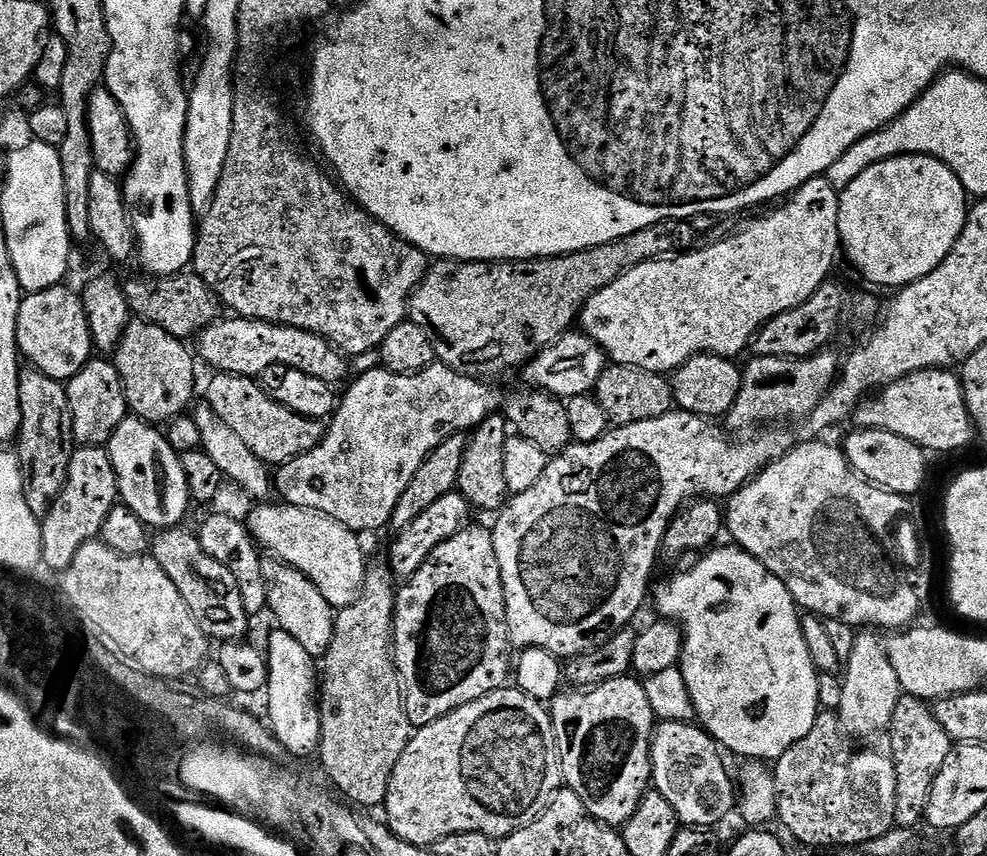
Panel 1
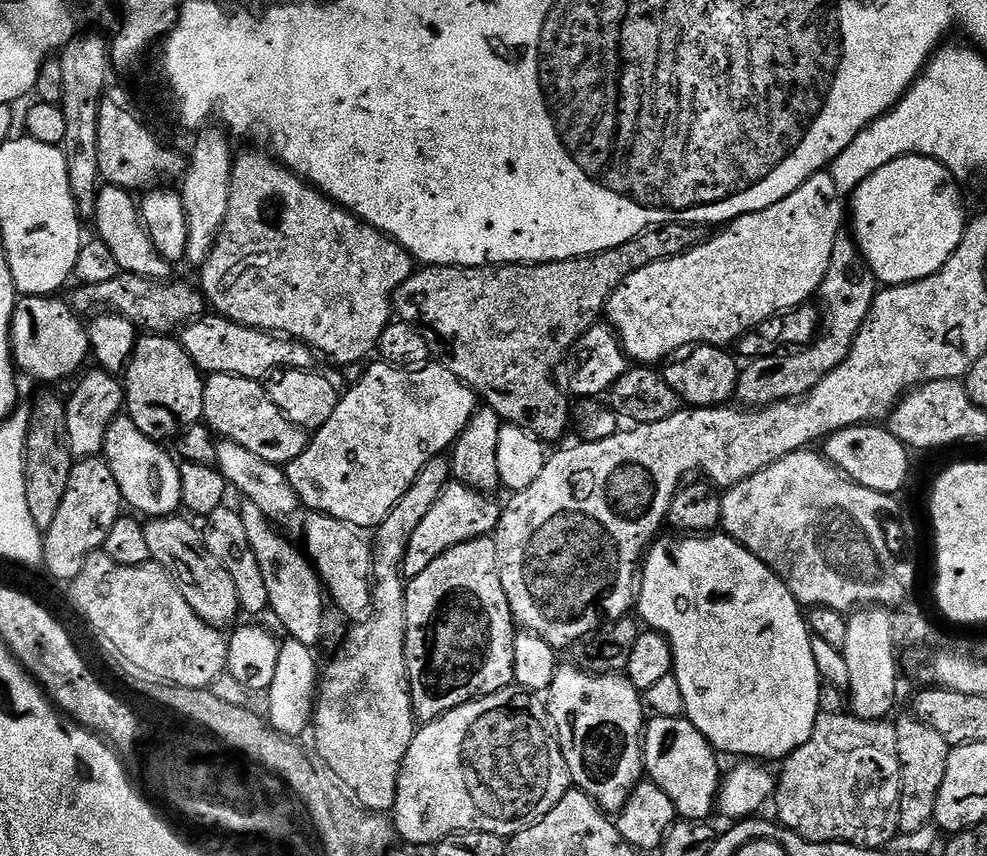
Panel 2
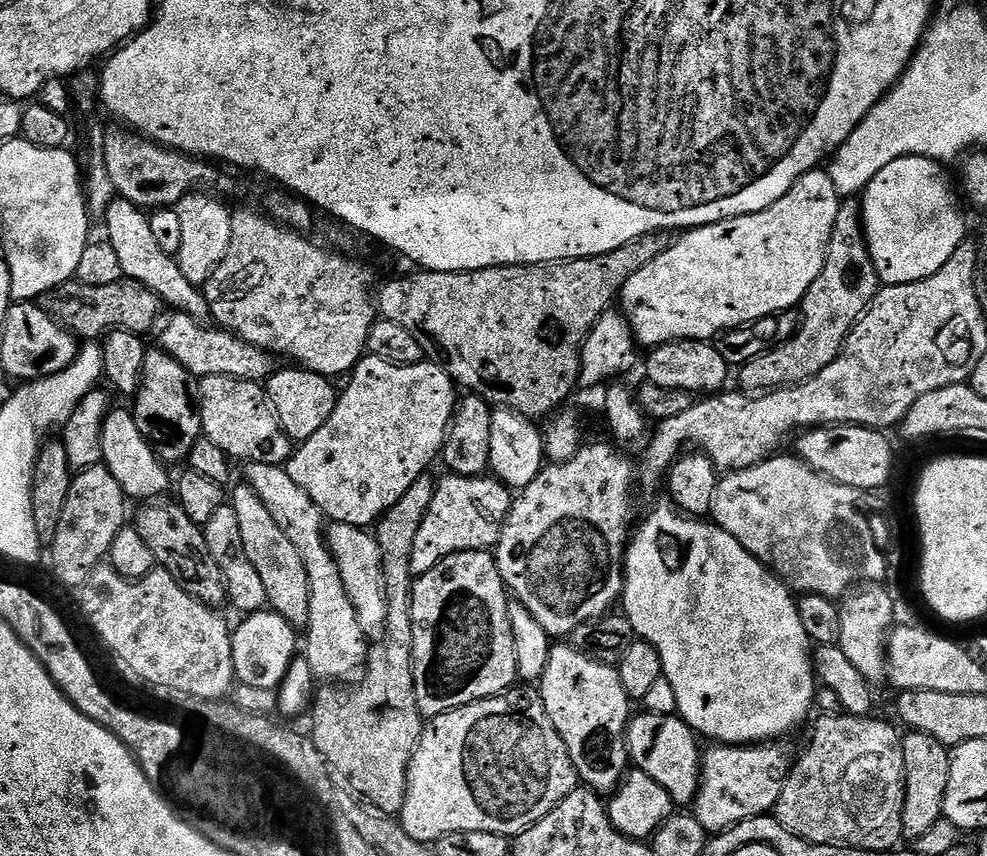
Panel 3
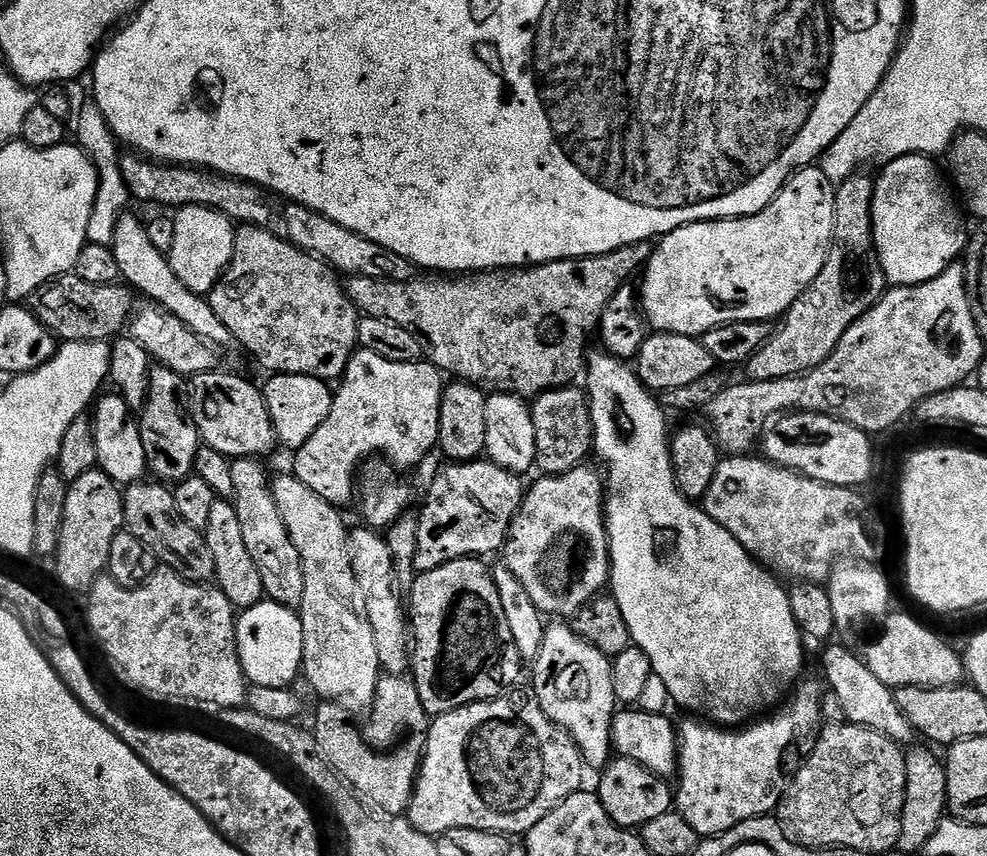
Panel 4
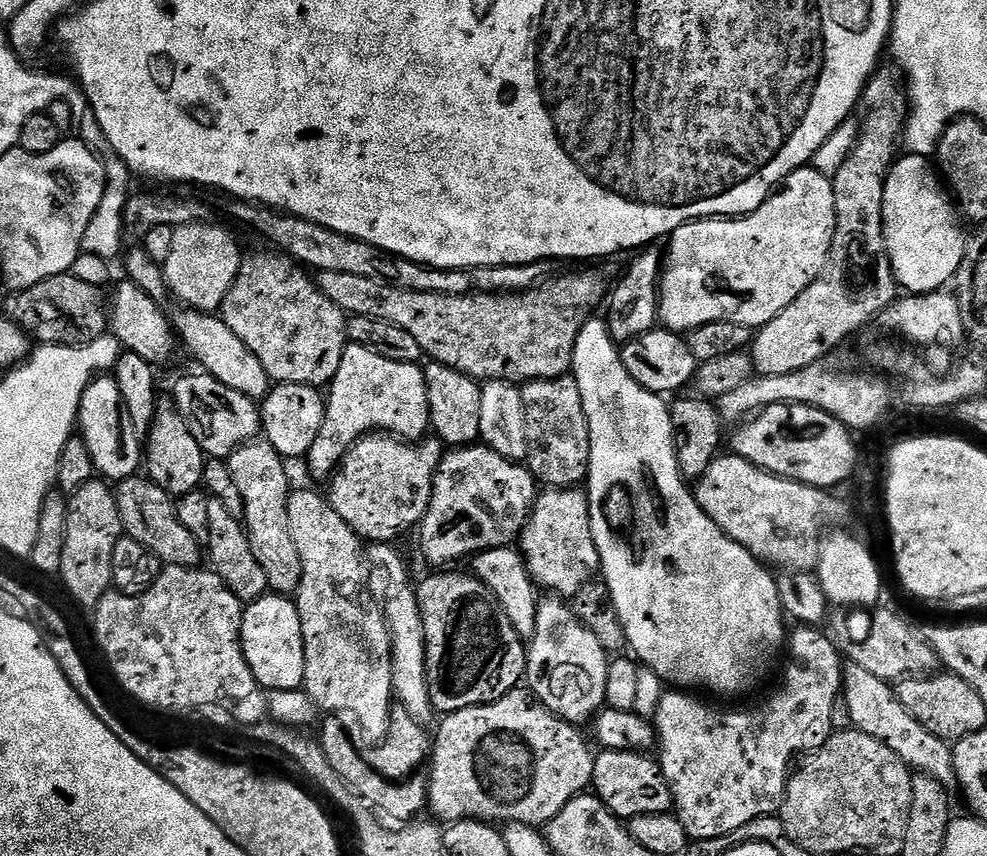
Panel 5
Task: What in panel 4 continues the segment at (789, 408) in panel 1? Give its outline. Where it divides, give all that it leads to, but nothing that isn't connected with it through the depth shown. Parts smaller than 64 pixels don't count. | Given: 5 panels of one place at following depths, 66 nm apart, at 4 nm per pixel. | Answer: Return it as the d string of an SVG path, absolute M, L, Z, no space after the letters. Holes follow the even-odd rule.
M868 174L854 175L837 187L836 201L834 202L834 234L832 235L832 245L828 251L828 257L826 258L826 266L822 266L818 278L814 278L814 282L810 282L808 289L804 291L790 307L788 307L787 312L785 312L782 317L782 323L784 323L784 325L782 325L781 328L777 327L772 335L769 336L768 341L766 341L762 347L746 361L746 369L748 368L747 379L749 381L777 380L778 378L786 378L787 376L803 376L804 373L814 370L819 364L826 362L826 358L830 358L830 354L838 346L842 334L846 334L846 330L850 330L850 326L854 322L858 322L858 318L862 318L862 314L866 314L870 308L874 307L874 305L880 301L881 296L884 295L886 291L884 271L882 270L880 259L876 253L876 243L872 237L872 199L874 198L874 180L871 175L869 177L864 175Z

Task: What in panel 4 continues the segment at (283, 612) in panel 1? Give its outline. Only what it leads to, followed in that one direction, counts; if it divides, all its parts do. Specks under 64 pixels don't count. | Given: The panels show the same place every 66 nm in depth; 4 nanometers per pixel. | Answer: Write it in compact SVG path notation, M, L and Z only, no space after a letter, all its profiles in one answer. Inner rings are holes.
M256 458L232 460L234 494L230 499L242 526L246 550L250 550L250 558L254 558L254 563L262 574L265 597L287 608L299 609L302 586L306 586L306 581L302 578L302 558L298 558L298 549L294 547L294 542L290 542L282 514L278 514L278 502L274 502L270 475L260 464L263 463Z

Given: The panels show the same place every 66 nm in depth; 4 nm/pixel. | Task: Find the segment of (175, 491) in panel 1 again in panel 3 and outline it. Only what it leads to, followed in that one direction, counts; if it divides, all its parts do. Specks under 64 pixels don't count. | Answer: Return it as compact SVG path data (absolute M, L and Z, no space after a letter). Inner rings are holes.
M113 407L109 411L106 422L102 426L102 454L104 455L103 464L110 470L110 474L114 474L118 486L122 486L125 497L131 498L133 501L135 501L134 499L140 500L136 502L152 502L163 497L160 495L167 488L169 491L169 469L164 461L158 459L154 454L154 450L138 430L131 411L127 407Z

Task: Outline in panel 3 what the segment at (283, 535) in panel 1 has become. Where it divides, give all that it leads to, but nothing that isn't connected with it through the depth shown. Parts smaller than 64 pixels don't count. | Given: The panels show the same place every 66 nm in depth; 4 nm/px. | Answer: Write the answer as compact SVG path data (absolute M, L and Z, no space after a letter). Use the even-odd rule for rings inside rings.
M333 523L327 529L326 539L328 547L332 550L332 559L336 561L338 570L342 574L346 594L358 614L358 622L362 626L365 637L383 637L388 631L388 599L384 597L382 558L375 535L363 528Z

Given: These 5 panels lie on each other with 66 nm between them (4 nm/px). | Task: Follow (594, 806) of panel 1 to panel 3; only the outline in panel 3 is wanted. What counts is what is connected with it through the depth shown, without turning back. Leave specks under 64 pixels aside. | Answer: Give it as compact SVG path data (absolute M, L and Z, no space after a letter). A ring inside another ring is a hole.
M560 642L553 647L550 660L546 662L546 674L542 674L538 681L538 691L554 730L558 730L562 742L566 742L566 750L570 754L570 762L574 762L577 777L597 794L615 792L630 768L628 721L634 715L633 701L629 700L622 686L619 671L613 665L591 660L573 648L571 643Z

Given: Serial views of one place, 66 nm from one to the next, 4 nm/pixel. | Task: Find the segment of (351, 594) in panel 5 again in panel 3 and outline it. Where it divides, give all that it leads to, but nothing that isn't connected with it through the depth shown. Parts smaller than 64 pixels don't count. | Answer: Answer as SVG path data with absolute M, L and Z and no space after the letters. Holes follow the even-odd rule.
M249 463L247 467L247 484L255 490L258 498L262 498L262 502L266 502L266 508L273 515L274 522L278 522L278 526L282 526L282 531L285 532L286 538L290 538L290 542L294 542L294 547L298 549L298 554L302 554L302 562L306 566L306 578L310 578L310 618L306 629L308 641L305 644L303 641L302 656L308 660L310 670L313 671L314 676L321 681L322 679L324 679L324 682L347 681L344 680L347 676L354 675L353 677L355 677L365 667L370 644L364 635L362 626L358 622L358 614L346 594L346 586L342 582L342 574L338 570L336 561L332 559L332 550L328 547L326 539L326 517L324 511L316 505L314 498L310 498L310 494L306 494L306 490L302 490L302 486L298 486L298 482L294 482L294 478L290 478L287 467L278 464L254 463Z

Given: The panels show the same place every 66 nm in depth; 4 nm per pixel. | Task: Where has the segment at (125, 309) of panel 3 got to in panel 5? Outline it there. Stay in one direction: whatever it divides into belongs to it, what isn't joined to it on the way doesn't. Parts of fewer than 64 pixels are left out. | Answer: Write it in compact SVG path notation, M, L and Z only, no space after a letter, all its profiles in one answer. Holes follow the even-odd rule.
M71 274L46 278L30 289L22 289L8 296L2 308L3 315L13 320L29 337L35 338L40 344L89 344L94 338L105 335L109 331L106 296L99 287L87 285L74 278Z

